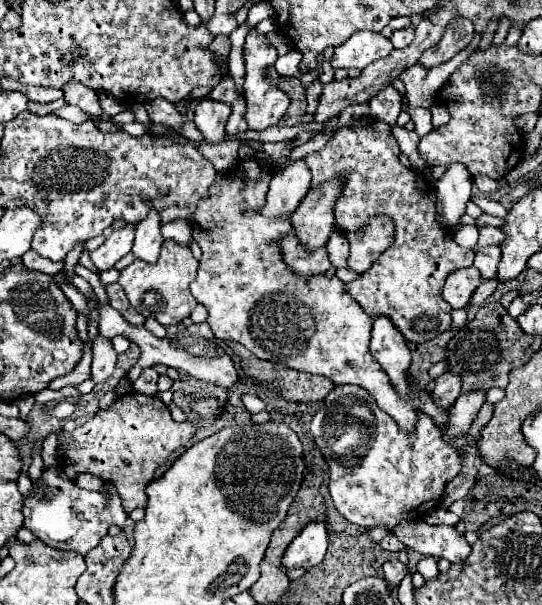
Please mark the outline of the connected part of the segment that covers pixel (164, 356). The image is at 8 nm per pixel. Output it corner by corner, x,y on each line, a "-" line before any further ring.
59,273
59,275
55,277
55,281
57,281
57,285
61,285
61,283
73,285
79,293
85,295
85,299
91,299
91,301
97,303
99,332
103,337
113,339
113,337
121,335
121,337
129,339
131,343
137,343
137,345
139,345
141,357
139,357
139,361
131,367
131,371
127,373
127,381
129,381
129,383
135,383
135,381
139,379
139,375
141,375
143,369
149,369
149,367
153,367
153,365
157,365
157,363
163,363
163,365
175,367
175,369
183,369
185,373
189,373
191,377
195,377
195,379
199,379
199,381
215,383
215,385
225,387
225,389
231,389
231,387
237,383
237,371
235,371
235,367
233,367
233,361
231,361
231,357
227,355
225,345
211,333
211,327
209,327
207,323
197,323
197,325
193,323
191,327
181,329
181,333
175,335
175,343
173,343
169,337
157,339
157,337
151,335
143,325
137,327
137,325
127,323
125,317
123,317
119,311
115,311
111,305
101,305
101,303
97,301
97,295
95,295
95,291
91,289
91,285
89,285
85,279
81,279
79,275

